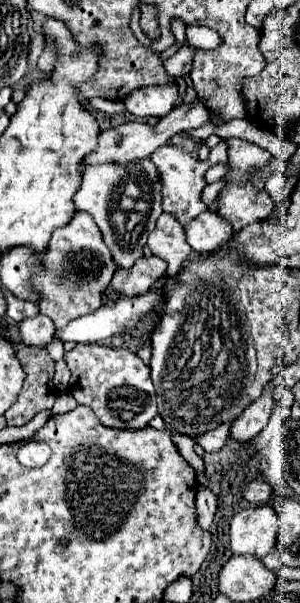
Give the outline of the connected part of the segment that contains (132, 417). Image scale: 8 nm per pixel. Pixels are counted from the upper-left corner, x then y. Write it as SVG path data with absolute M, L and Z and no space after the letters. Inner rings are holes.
M94 343L74 345L74 349L64 355L64 361L70 369L70 393L78 405L90 407L104 427L136 431L148 427L148 423L158 415L150 369L128 349L114 349Z

